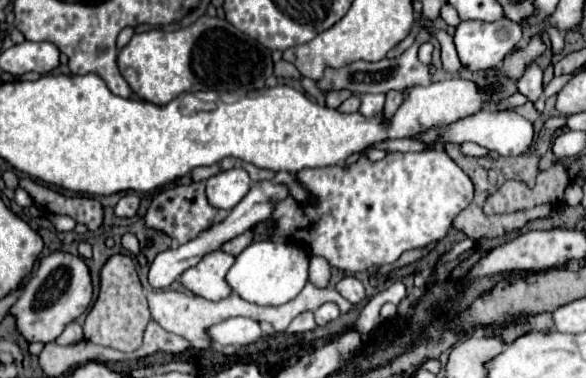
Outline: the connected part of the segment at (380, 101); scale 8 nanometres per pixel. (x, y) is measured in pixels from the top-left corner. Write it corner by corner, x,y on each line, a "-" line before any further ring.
385,93
363,95
363,97
361,97
361,107
359,107
359,111
361,111
365,117
371,117
371,115
375,115
377,111
381,111
383,105
385,105

